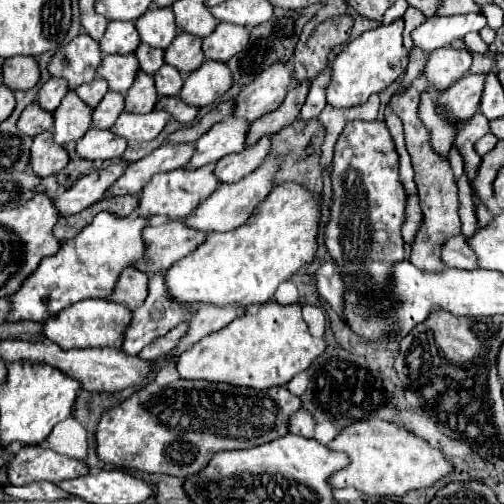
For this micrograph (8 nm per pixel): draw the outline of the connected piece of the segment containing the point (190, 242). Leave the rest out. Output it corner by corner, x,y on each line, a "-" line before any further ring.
165,215
149,219
145,230
147,254
137,262
141,272
167,270
173,262
191,254
199,244
203,244
207,232
185,226
183,220
171,220

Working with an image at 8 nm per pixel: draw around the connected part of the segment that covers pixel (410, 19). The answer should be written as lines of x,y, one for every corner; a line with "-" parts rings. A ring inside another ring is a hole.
409,6
407,8
407,12
405,12
403,16
404,20
404,31
403,31
403,44
407,51
410,52
411,48
413,48
414,43
411,38
411,32
413,32
413,28
417,28
417,26
421,26
425,20
427,20
427,16
419,10
419,8
413,8
413,6

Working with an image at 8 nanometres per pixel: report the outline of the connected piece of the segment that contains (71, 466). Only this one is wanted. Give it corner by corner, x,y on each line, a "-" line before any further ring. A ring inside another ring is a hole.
23,446
9,462
9,482
13,486
25,486
31,482
47,480
59,484
63,480
89,474
89,468
81,460
73,460
41,446

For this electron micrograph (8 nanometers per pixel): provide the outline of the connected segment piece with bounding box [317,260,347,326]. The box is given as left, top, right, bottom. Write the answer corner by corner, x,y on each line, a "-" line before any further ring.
327,260
319,270
317,270
317,290
321,294
321,298
325,298
329,302
329,306
333,308
333,312
343,320
343,324
347,326
345,318
343,318
343,308
345,308
345,296
343,296
343,280
339,278
335,266
331,260

